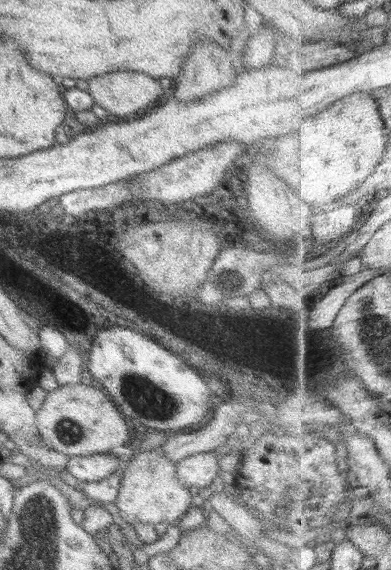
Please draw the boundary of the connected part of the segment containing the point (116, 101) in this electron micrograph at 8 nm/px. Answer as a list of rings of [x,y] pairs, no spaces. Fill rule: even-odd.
[[[115,71],[93,77],[87,82],[87,94],[91,96],[94,104],[101,107],[107,114],[113,116],[137,116],[154,107],[154,102],[166,91],[161,88],[157,80],[143,76],[139,72]]]

